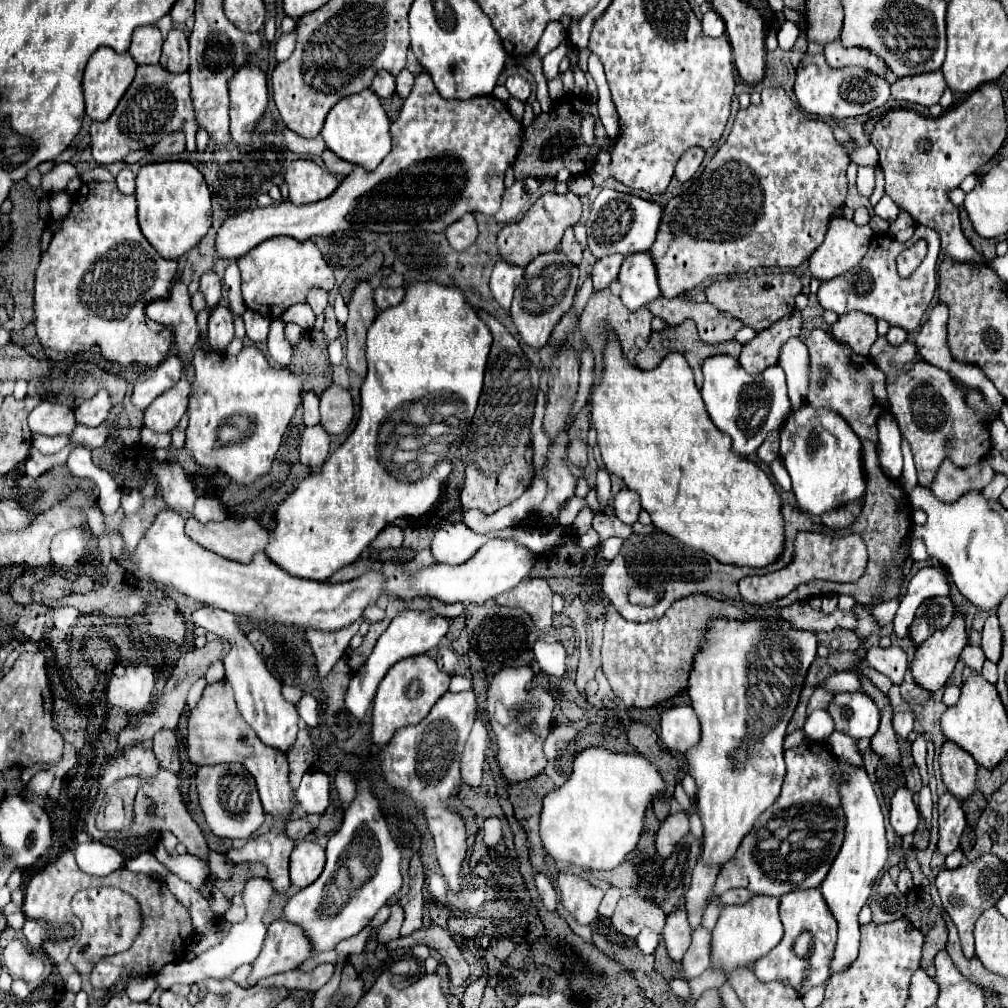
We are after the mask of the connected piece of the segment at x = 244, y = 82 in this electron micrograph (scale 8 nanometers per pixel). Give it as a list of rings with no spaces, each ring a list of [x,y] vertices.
[[[247,60],[229,80],[229,100],[231,100],[231,136],[237,146],[247,144],[253,136],[267,108],[267,78],[265,72]]]

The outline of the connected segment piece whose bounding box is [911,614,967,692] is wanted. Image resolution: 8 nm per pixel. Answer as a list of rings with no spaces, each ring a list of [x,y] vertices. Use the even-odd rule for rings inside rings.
[[[955,614],[951,628],[935,632],[923,642],[911,662],[911,674],[917,686],[927,692],[937,692],[945,686],[959,660],[963,646],[967,644],[965,618]]]

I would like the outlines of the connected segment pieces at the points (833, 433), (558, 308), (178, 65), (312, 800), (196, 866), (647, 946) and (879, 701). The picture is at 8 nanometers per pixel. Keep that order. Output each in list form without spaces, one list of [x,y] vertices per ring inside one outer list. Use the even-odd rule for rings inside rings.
[[[811,404],[793,410],[781,428],[781,460],[791,476],[801,510],[813,516],[833,510],[843,502],[859,500],[865,494],[861,440],[837,412],[813,408]]]
[[[561,250],[539,254],[527,264],[525,276],[521,284],[515,288],[515,296],[511,304],[513,322],[517,326],[517,332],[525,340],[525,344],[529,344],[531,348],[545,346],[561,316],[569,312],[573,304],[573,296],[577,292],[577,282],[579,282],[579,268]]]
[[[179,30],[169,32],[167,40],[163,42],[161,66],[173,74],[187,72],[187,68],[189,68],[189,44],[187,44],[187,36],[183,32],[179,32]]]
[[[309,770],[299,788],[297,788],[297,802],[299,806],[311,814],[323,814],[327,810],[327,806],[331,804],[331,794],[329,794],[329,776],[321,770]]]
[[[161,844],[155,846],[153,854],[157,856],[157,860],[161,864],[167,866],[167,870],[177,874],[179,878],[185,878],[187,882],[191,882],[197,888],[201,886],[205,874],[209,872],[207,866],[199,858],[191,858],[191,854],[173,854],[171,856],[171,854],[167,854],[167,850]]]
[[[645,928],[639,936],[637,936],[637,946],[643,954],[653,954],[657,944],[663,940],[663,932],[655,932],[651,928]]]
[[[861,678],[861,682],[863,682],[863,690],[875,700],[875,704],[879,706],[879,712],[881,712],[881,726],[879,726],[877,734],[871,738],[871,750],[875,754],[879,754],[887,766],[895,766],[901,762],[901,754],[899,754],[899,746],[897,746],[897,736],[891,726],[893,710],[891,710],[889,698],[879,688],[875,688],[871,680]]]

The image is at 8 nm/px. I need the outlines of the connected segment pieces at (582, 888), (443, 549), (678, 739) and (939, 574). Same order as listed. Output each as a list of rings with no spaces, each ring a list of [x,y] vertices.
[[[559,872],[557,884],[563,906],[577,918],[579,924],[591,924],[597,918],[597,908],[603,900],[603,890],[571,872]]]
[[[445,522],[431,538],[431,554],[441,564],[463,564],[475,550],[479,550],[491,536],[469,530],[463,522]]]
[[[673,706],[661,714],[661,742],[669,750],[687,752],[699,742],[699,734],[699,718],[691,706]]]
[[[923,568],[919,570],[907,584],[907,592],[899,604],[899,610],[893,618],[893,626],[895,626],[895,636],[897,638],[905,638],[907,630],[913,622],[913,614],[919,608],[919,604],[927,598],[933,596],[943,596],[949,594],[949,584],[945,580],[943,570],[939,568]]]

